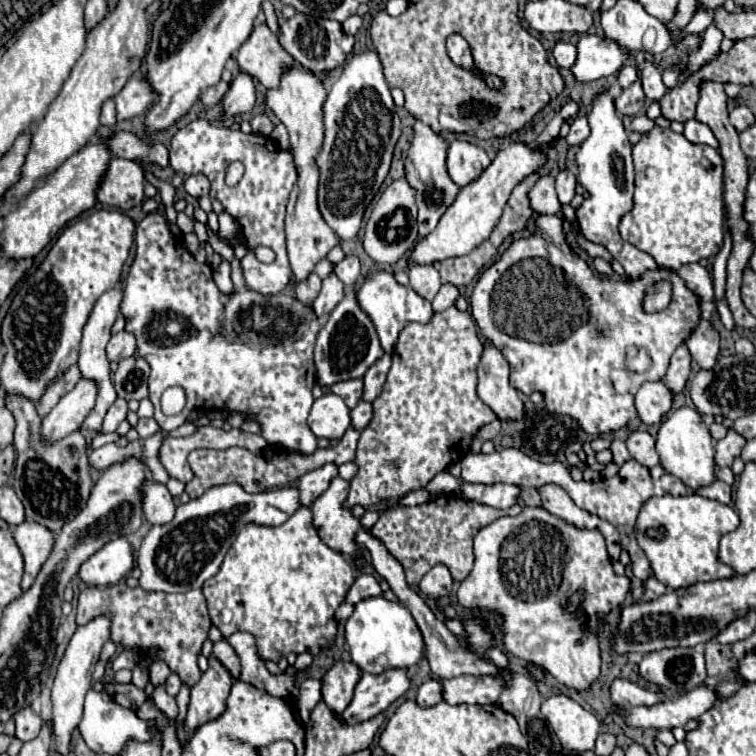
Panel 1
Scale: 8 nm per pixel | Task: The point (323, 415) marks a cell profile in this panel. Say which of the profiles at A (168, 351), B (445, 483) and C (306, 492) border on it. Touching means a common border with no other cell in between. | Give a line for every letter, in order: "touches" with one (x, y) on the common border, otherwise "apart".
A: touches (307, 421)
B: apart
C: apart

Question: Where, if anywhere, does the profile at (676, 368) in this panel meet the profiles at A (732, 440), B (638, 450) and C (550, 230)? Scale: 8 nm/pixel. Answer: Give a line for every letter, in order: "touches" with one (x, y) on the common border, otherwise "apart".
A: apart
B: apart
C: touches (670, 359)

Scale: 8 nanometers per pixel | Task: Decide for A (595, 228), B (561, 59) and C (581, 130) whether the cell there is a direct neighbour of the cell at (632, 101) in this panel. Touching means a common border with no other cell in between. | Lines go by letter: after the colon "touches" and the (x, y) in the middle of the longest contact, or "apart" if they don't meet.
A: touches (616, 109)
B: apart
C: apart

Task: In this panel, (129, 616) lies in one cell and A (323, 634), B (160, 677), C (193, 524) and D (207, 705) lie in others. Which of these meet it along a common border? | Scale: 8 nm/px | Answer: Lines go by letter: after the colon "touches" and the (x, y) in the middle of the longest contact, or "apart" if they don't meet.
A: touches (207, 606)
B: touches (165, 663)
C: touches (168, 592)
D: touches (197, 682)

